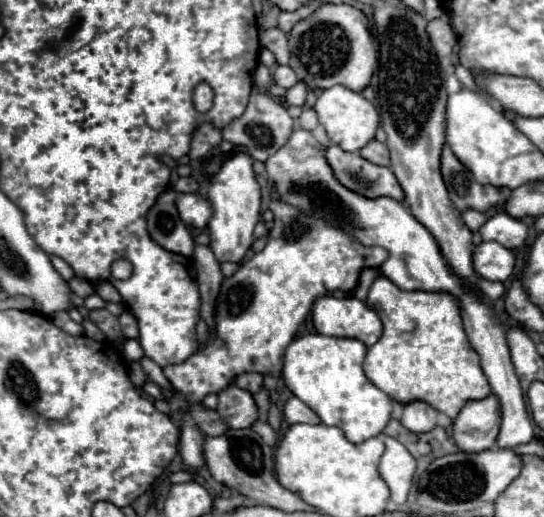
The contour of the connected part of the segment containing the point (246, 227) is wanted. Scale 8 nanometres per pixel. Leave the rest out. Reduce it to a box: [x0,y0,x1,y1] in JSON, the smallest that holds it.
[208,152,260,262]

